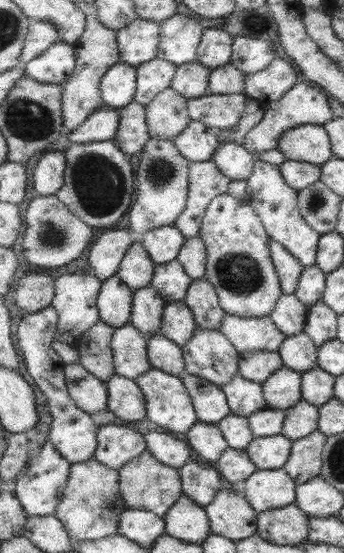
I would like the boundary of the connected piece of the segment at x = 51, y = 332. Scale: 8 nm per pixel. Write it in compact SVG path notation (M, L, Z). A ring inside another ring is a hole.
M52 305L35 313L26 313L21 326L17 328L17 337L20 348L25 354L29 373L47 397L50 406L53 422L47 440L56 445L67 461L79 463L95 457L100 425L93 423L91 414L81 409L69 393L65 373L66 364L52 344L56 340L58 321L58 311Z

